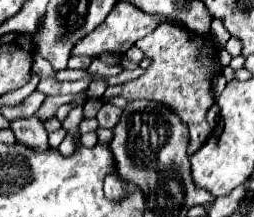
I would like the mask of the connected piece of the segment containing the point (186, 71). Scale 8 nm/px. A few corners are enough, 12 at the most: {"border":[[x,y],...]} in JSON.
{"border":[[159,23],[135,45],[153,61],[105,97],[151,99],[189,125],[189,155],[212,128],[207,69],[213,39]]}

